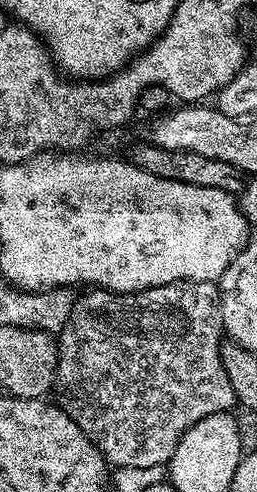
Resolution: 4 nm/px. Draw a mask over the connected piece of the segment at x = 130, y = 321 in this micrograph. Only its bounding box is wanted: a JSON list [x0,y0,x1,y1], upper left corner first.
[54,281,236,467]

